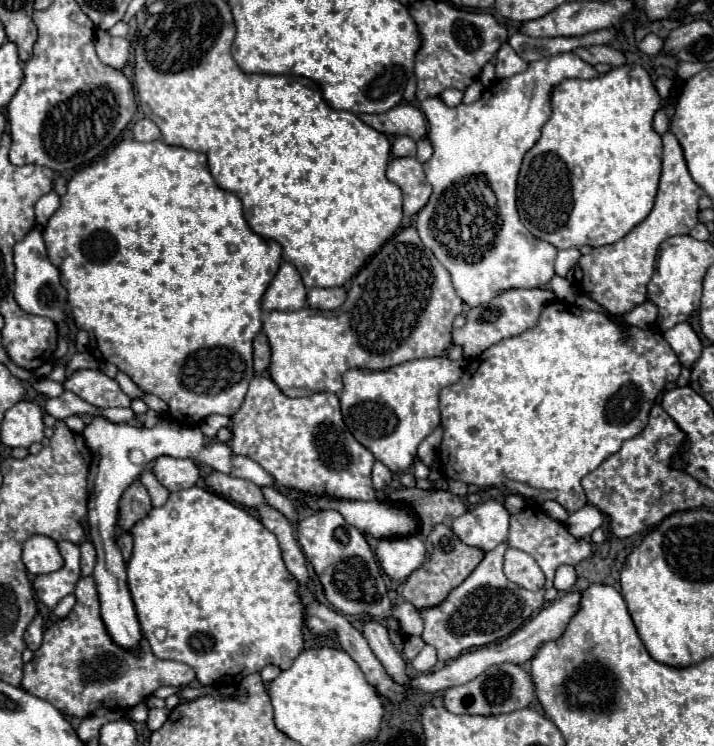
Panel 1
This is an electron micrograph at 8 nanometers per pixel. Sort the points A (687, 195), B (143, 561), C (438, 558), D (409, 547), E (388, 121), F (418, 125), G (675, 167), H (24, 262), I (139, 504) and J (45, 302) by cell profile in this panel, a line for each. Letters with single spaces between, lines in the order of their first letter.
A G
B
C
D
E F
H J
I

